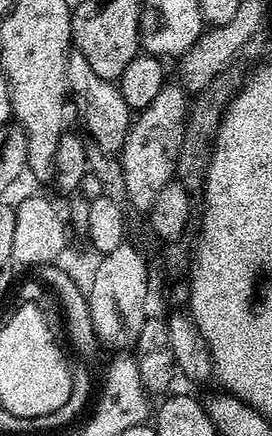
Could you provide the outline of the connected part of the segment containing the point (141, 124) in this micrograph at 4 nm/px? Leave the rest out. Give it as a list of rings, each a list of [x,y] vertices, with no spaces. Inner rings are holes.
[[[176,82],[165,83],[150,106],[141,109],[129,125],[127,138],[118,154],[126,187],[126,202],[140,214],[152,208],[157,194],[171,183],[175,162],[187,117],[188,98],[185,89]]]

